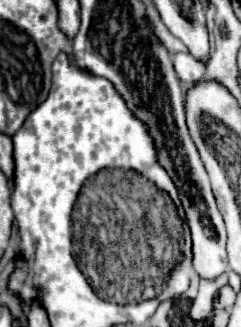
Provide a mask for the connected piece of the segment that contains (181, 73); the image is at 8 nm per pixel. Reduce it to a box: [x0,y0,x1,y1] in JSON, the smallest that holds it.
[172,52,206,82]

